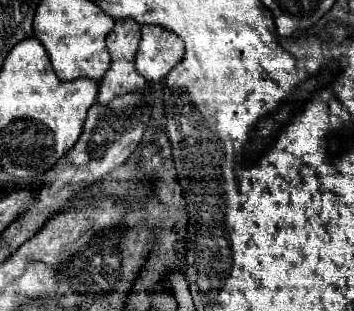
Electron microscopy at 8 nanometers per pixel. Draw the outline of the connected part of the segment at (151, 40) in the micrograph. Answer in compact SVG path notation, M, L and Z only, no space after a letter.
M142 25L140 33L142 33L142 39L140 39L140 47L136 53L136 69L146 81L158 83L182 59L182 53L184 53L182 39L176 33L160 27L160 25Z

